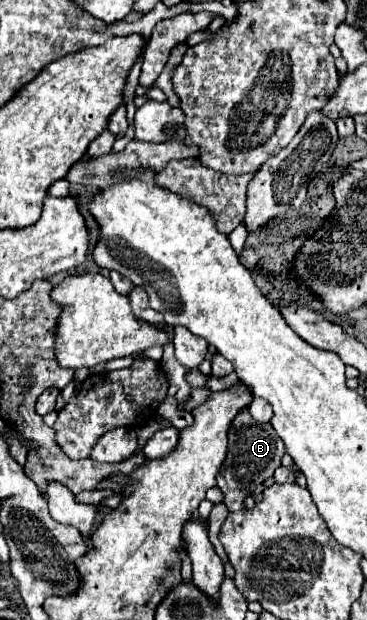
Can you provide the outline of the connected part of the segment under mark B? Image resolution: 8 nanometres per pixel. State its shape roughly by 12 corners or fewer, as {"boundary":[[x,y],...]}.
{"boundary":[[241,409],[217,473],[223,503],[245,509],[281,465],[285,445]]}

